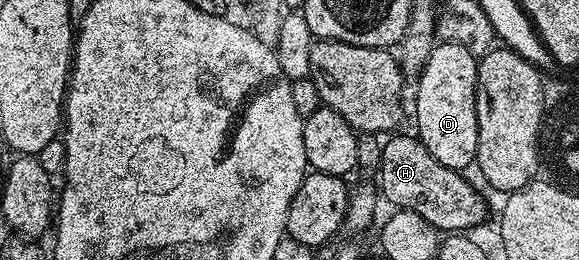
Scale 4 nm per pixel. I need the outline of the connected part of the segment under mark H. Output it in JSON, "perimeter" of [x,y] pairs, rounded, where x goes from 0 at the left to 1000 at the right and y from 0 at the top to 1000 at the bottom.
{"perimeter":[[[679,512],[656,577],[653,731],[661,773],[665,762],[677,800],[722,815],[729,846],[762,892],[808,892],[813,869],[832,865],[843,823],[834,754],[801,688],[800,665],[756,631],[724,531],[698,512]]]}

